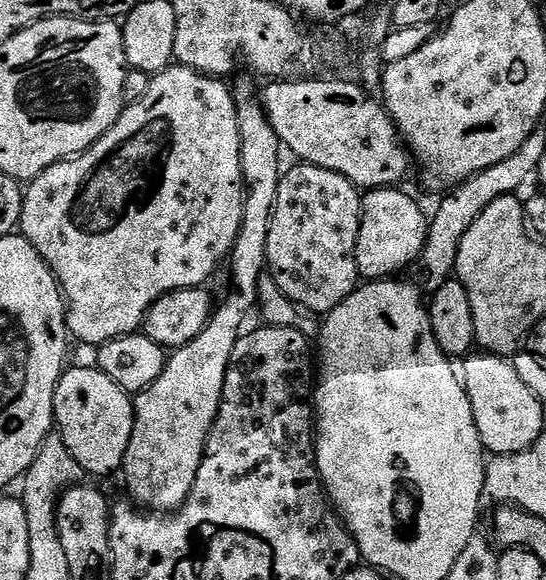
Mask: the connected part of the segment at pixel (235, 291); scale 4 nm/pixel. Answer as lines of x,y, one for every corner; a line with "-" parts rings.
249,77
239,78
237,85
232,86
239,119
239,159
245,180
245,206
239,235
227,258
229,290
222,301
220,298
203,331
182,349
168,354
163,375
159,375
151,387
136,394
133,403
133,430
123,474
129,484
128,496
149,511
164,514
176,511
189,497
205,454
205,441
219,415
231,351
235,351
235,343
243,335
249,312
258,308
260,279
267,273
267,231
271,231
273,208
279,195
283,146
261,106
258,86
253,86
254,78

